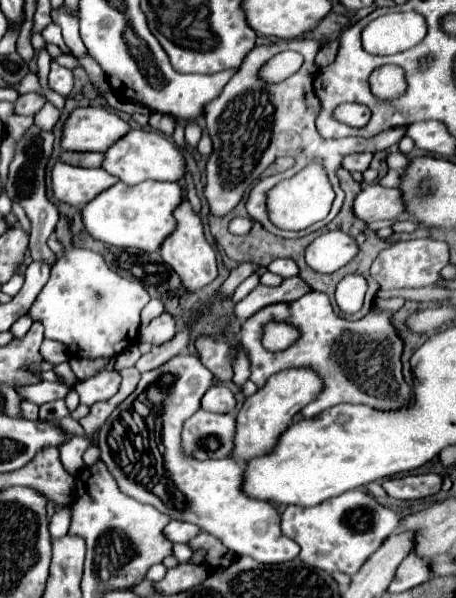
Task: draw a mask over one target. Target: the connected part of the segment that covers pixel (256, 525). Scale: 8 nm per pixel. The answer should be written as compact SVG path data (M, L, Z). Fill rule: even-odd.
M192 353L176 355L162 367L144 373L134 393L112 411L98 433L102 461L122 493L156 507L172 519L198 525L218 537L230 551L248 555L258 563L292 561L300 547L280 531L276 507L266 501L254 501L240 491L244 467L230 457L200 461L182 451L182 423L200 409L200 399L212 379L214 375ZM142 399L152 399L146 417L140 417L138 411L138 401Z

